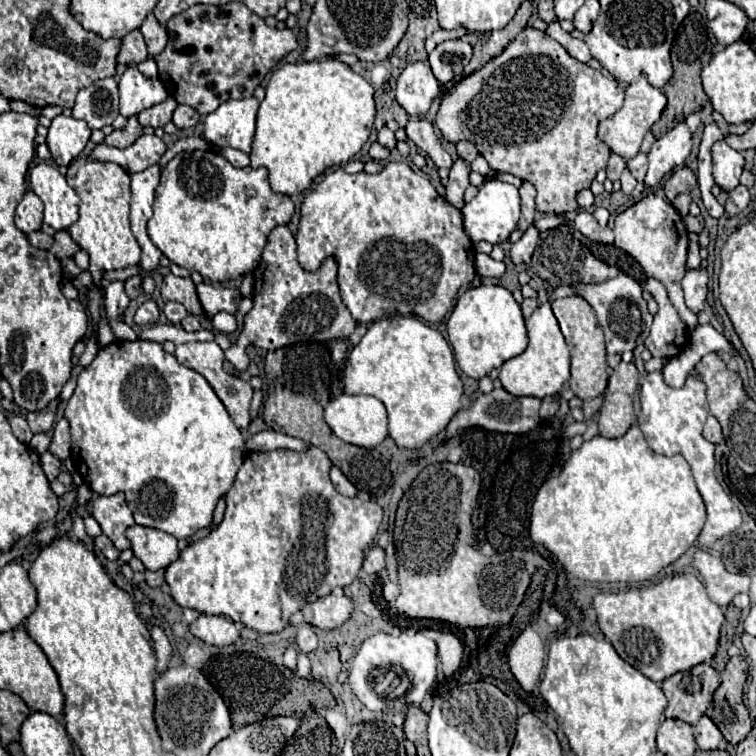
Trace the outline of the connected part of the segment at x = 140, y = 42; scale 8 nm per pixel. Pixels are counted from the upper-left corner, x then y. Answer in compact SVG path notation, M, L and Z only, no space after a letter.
M132 30L130 34L126 34L122 38L122 48L118 52L118 62L126 64L126 66L136 66L140 62L144 62L148 56L146 52L146 44L142 38L140 30Z

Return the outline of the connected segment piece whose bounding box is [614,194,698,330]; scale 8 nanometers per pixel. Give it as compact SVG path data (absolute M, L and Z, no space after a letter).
M646 194L640 202L630 206L628 210L620 212L614 220L614 244L628 252L636 262L644 268L644 272L656 280L660 280L668 288L668 298L678 310L680 318L688 326L688 330L694 330L698 326L696 314L690 312L682 298L682 276L688 272L686 268L686 254L688 254L688 230L682 220L682 216L674 210L670 202L656 194Z

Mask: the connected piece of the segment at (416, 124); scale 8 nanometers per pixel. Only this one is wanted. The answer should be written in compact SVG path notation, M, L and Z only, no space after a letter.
M410 118L406 124L406 134L416 146L425 152L436 166L452 168L452 158L450 154L442 148L440 140L435 135L434 128L428 120L424 118Z

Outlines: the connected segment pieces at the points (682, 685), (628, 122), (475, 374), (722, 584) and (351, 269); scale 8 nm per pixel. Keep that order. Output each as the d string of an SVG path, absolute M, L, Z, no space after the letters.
M698 664L692 670L682 672L680 680L678 674L664 680L662 690L668 696L668 708L664 710L664 716L696 724L710 706L718 684L720 674L710 664Z
M640 76L636 82L632 82L626 88L626 102L624 106L608 120L600 122L598 128L598 138L618 156L622 156L624 160L634 158L640 152L640 144L644 134L652 128L652 124L660 118L662 110L666 106L666 96L662 94L662 90L650 86L650 82L646 80L646 76Z
M482 284L468 288L456 302L446 324L448 342L454 350L460 370L470 378L484 378L492 368L500 368L506 360L522 354L528 346L524 316L512 292L504 286Z
M694 552L692 566L702 574L710 598L720 606L728 606L734 594L748 592L750 588L750 578L742 578L738 574L728 572L722 564L722 558L710 552Z
M390 162L378 174L330 172L302 202L300 228L296 234L298 260L306 270L316 270L328 256L338 258L338 284L352 318L370 324L384 314L412 314L426 322L442 322L462 286L476 278L474 244L466 236L462 212L444 202L430 180L414 172L406 162Z

